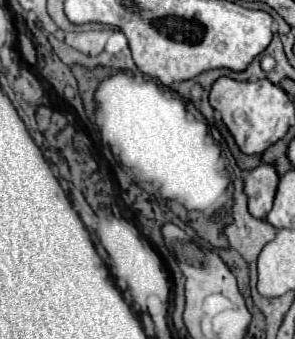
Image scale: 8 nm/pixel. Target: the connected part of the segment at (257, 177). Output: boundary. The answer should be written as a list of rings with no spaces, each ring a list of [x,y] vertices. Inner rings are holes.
[[[259,164],[245,176],[245,194],[249,202],[249,214],[255,218],[265,218],[271,210],[275,188],[279,176],[271,164]]]

